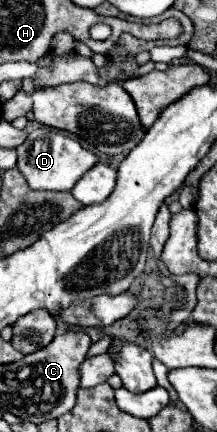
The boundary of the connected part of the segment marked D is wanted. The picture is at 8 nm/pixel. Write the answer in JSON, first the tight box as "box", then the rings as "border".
{"box":[18,130,98,190],"border":[[[50,130],[50,134],[36,140],[28,138],[18,146],[18,168],[34,190],[70,190],[80,180],[80,176],[84,176],[84,172],[88,172],[96,162],[98,158],[94,152],[82,148],[78,140],[56,130]]]}

